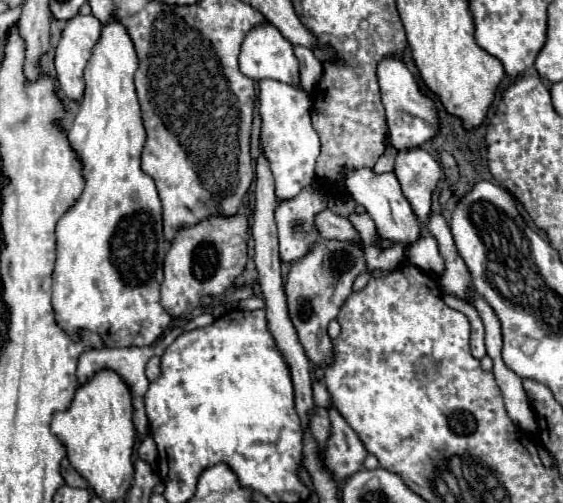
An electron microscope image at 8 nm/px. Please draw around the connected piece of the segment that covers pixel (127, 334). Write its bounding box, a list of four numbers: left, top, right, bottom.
[53,17,171,347]

